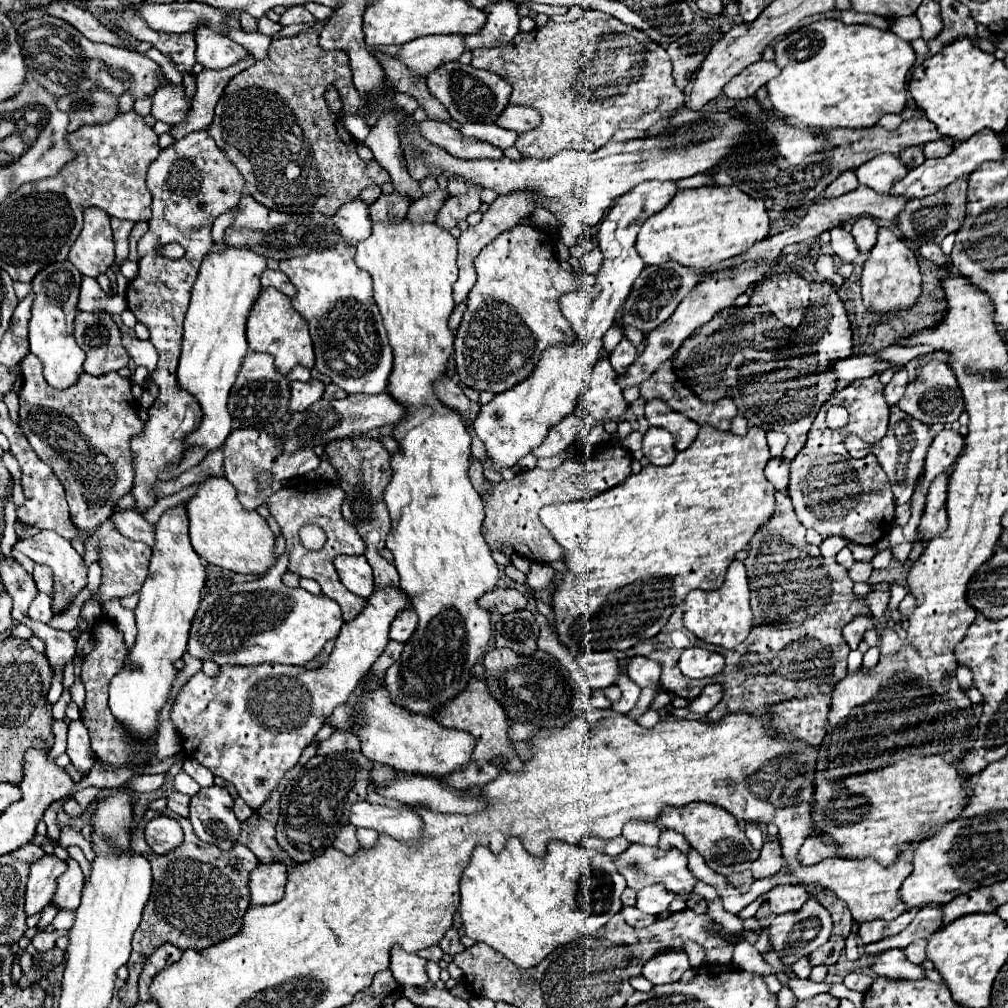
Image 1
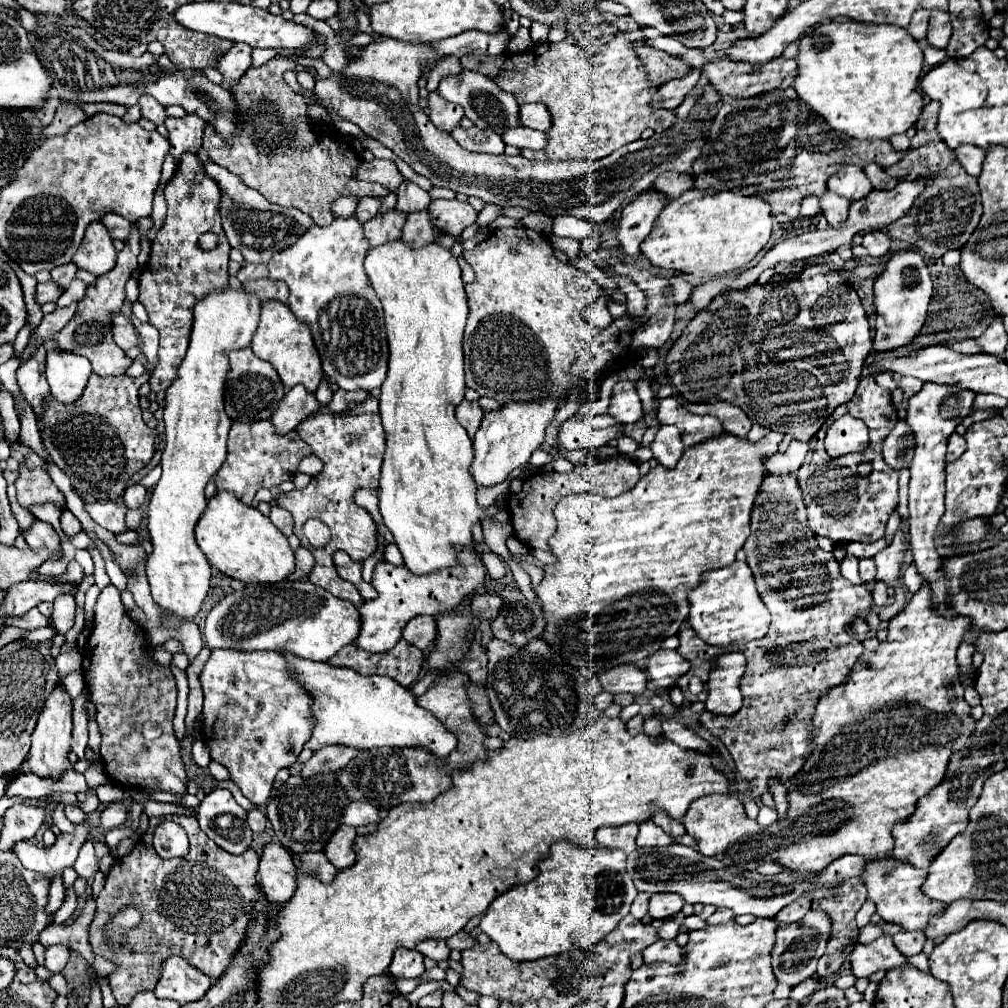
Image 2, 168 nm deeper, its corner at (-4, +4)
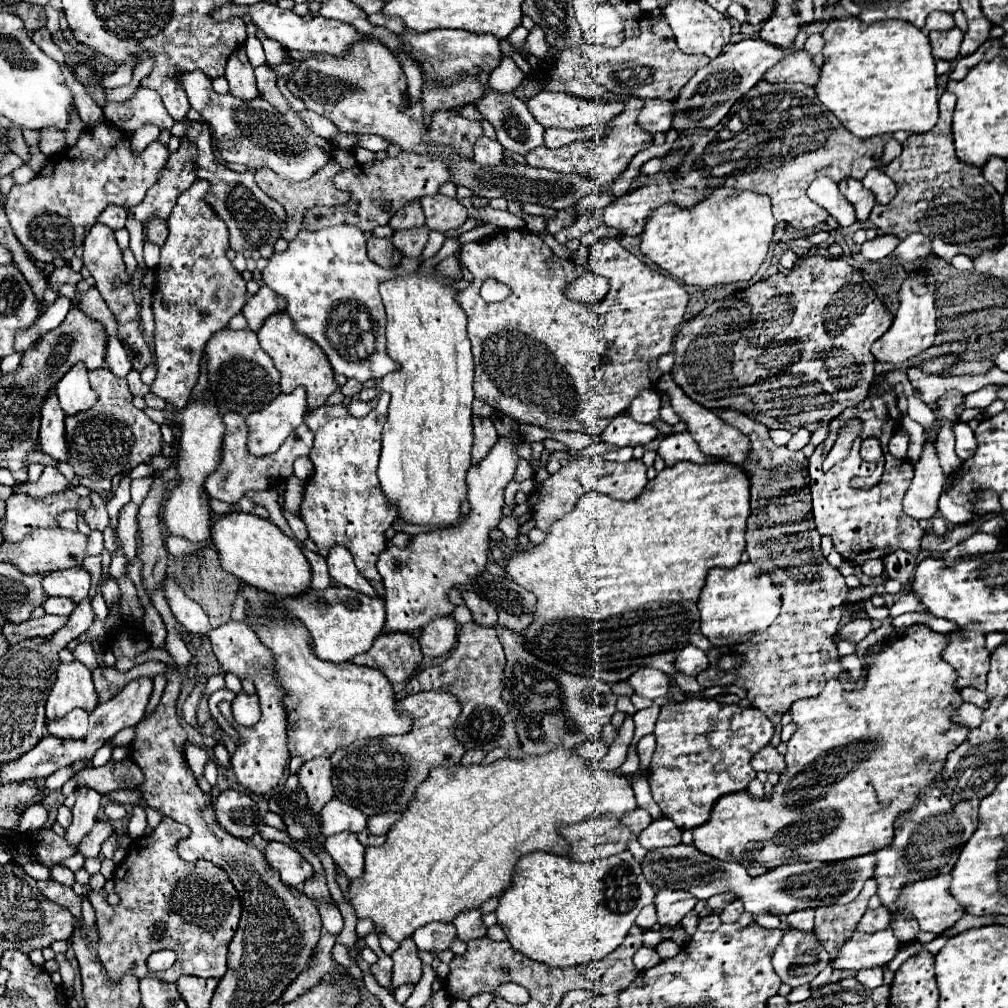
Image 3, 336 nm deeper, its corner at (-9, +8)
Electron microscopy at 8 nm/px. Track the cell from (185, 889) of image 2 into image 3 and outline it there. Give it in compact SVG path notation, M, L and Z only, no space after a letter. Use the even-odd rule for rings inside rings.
M163 817L161 823L153 829L153 833L149 837L139 837L129 845L127 859L121 865L117 865L115 873L113 873L115 893L119 895L117 905L107 903L105 891L89 891L87 893L87 897L93 905L99 935L101 935L99 959L101 959L103 967L107 969L107 973L111 975L111 979L119 979L123 973L131 971L139 979L143 979L147 975L155 975L157 979L175 983L181 975L193 975L193 977L203 977L203 979L219 977L221 979L227 971L227 945L233 939L233 935L237 931L239 917L241 917L239 895L237 895L233 883L229 881L229 877L225 875L225 871L221 871L213 863L209 863L209 861L185 863L179 857L177 845L173 841L182 839L182 834L189 834L189 829L185 825ZM161 921L167 923L165 937L153 939L153 929ZM163 949L173 949L177 953L175 965L167 971L161 971L161 973L149 971L149 967L147 967L149 955L155 951L163 951Z

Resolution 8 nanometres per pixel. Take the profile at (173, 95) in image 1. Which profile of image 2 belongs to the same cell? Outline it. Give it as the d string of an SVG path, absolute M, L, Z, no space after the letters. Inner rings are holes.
M144 95L140 101L138 101L138 105L142 107L142 115L146 117L146 119L150 119L154 125L160 125L160 123L164 123L166 121L166 107L164 105L160 105L156 99L152 99L152 95Z

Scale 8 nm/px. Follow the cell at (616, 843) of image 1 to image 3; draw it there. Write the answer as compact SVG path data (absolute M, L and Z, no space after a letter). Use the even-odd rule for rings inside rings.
M635 809L635 811L633 811L629 817L625 817L623 821L627 823L627 827L629 827L635 835L639 835L639 831L643 831L643 827L647 827L647 823L651 823L653 819L651 819L651 815L649 815L647 811Z

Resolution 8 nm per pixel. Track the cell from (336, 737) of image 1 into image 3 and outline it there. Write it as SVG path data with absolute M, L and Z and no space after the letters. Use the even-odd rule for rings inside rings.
M313 759L309 763L305 763L299 773L299 783L303 787L303 791L307 793L307 805L311 809L311 813L319 813L325 803L329 803L333 799L333 785L331 781L331 763L329 759Z

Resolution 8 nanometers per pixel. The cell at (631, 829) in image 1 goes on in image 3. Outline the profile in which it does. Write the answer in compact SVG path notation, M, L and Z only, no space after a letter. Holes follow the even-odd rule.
M661 817L655 819L647 829L643 829L637 839L645 849L661 849L669 845L679 845L681 831L679 827L675 827L675 823L671 823L671 819Z

